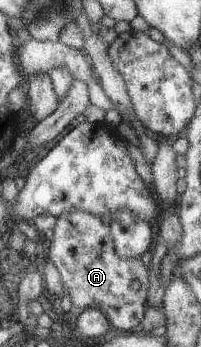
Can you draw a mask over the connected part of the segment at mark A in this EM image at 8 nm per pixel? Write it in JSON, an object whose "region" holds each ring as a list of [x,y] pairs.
{"region":[[[81,210],[63,212],[56,217],[53,235],[48,247],[48,261],[57,268],[64,289],[68,290],[71,304],[75,308],[97,308],[115,329],[119,331],[139,331],[139,324],[146,307],[146,292],[148,283],[148,269],[144,268],[140,259],[119,258],[113,248],[109,226],[102,223],[98,216]]]}

